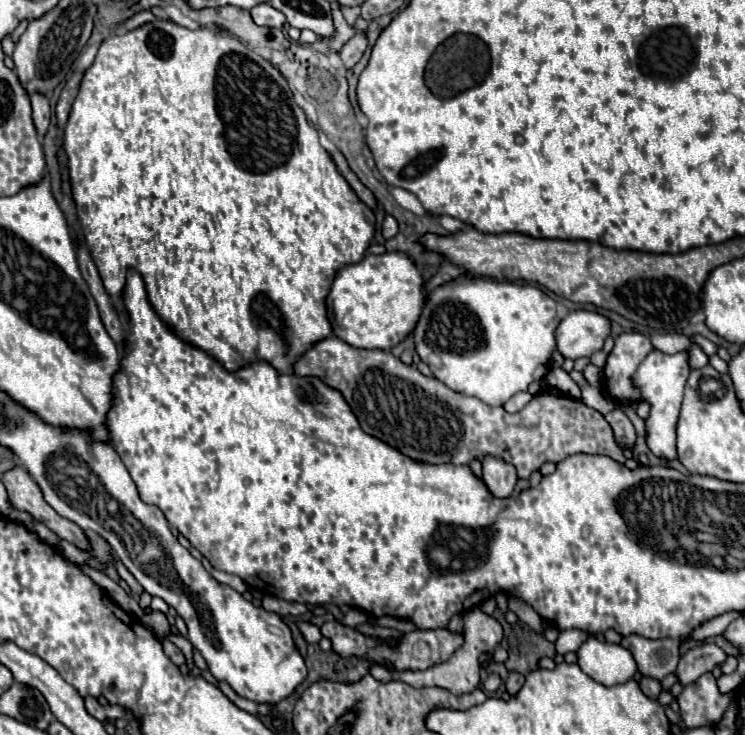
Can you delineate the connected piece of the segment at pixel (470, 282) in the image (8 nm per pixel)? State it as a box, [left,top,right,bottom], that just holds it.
[413,276,557,406]

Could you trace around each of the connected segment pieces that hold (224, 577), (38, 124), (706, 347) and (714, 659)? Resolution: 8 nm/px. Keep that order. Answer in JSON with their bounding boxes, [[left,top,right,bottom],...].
[[211,570,245,592],[31,92,51,138],[689,334,717,356],[675,642,727,684]]

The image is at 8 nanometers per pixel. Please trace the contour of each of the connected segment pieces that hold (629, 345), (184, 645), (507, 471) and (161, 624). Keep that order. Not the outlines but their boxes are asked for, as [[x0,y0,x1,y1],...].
[[603,334,653,402],[168,632,194,668],[483,456,517,498],[143,612,169,638]]

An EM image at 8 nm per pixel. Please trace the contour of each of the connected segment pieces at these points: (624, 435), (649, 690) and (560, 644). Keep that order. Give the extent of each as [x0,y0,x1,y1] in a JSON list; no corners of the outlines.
[[605,408,636,450],[641,678,661,700],[555,630,587,654]]

